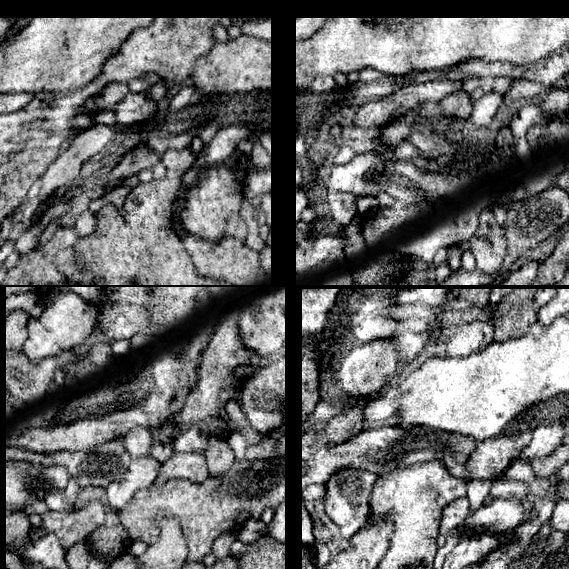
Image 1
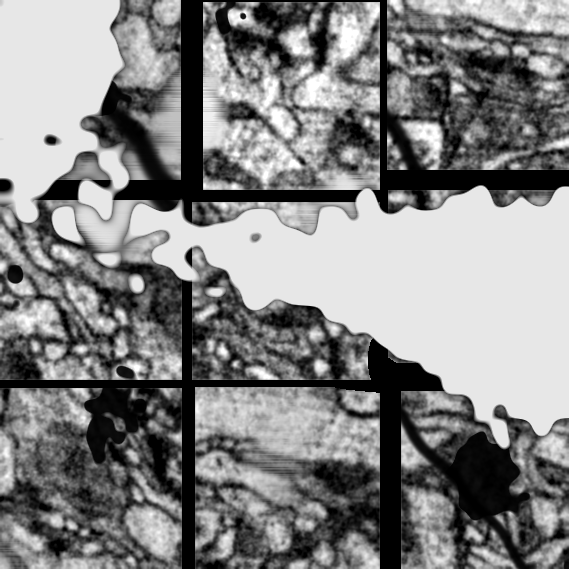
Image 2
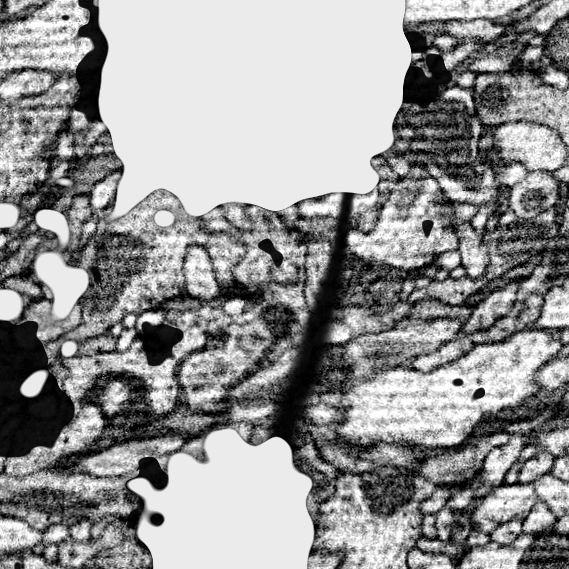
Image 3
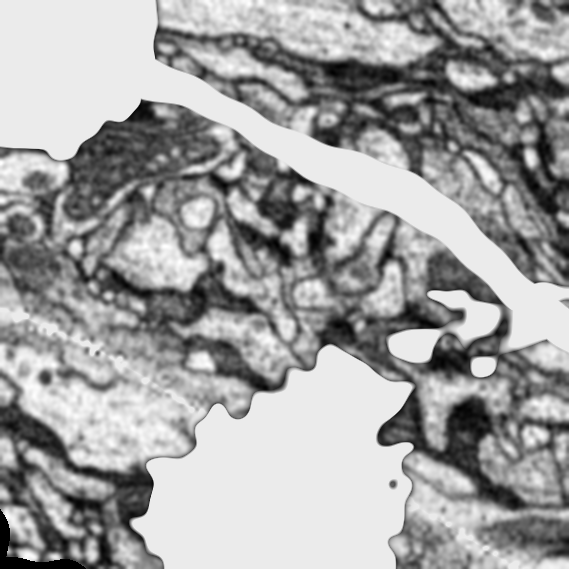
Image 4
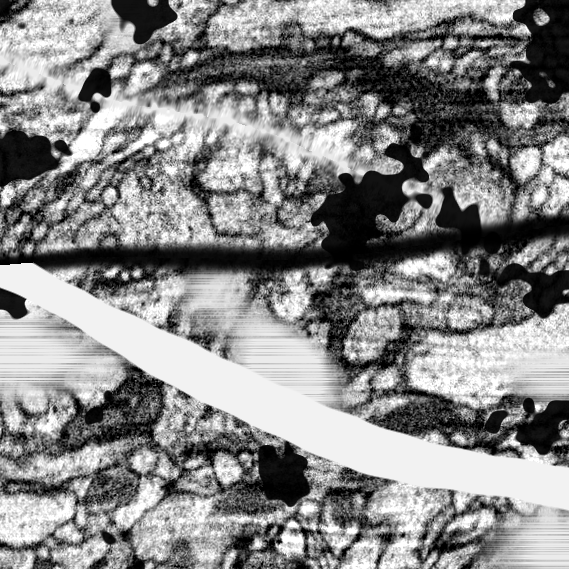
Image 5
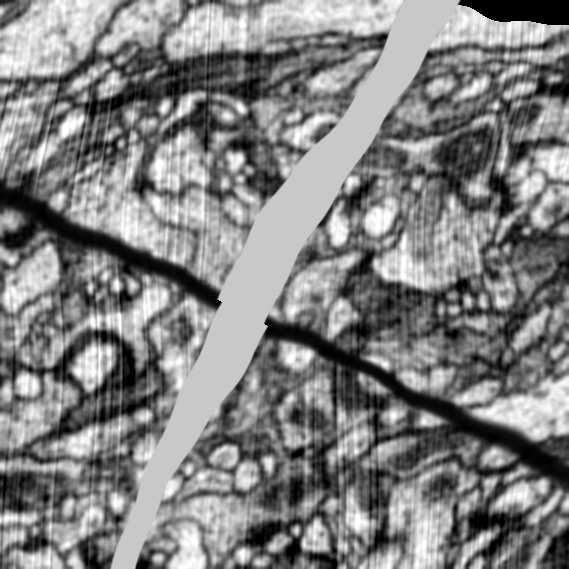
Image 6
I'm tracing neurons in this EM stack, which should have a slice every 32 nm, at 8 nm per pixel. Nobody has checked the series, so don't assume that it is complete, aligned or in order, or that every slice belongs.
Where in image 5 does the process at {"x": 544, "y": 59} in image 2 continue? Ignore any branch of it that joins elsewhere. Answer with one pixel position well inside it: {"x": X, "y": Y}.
{"x": 441, "y": 61}

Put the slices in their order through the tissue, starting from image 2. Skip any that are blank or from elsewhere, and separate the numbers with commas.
2, 4, 3, 6, 1, 5

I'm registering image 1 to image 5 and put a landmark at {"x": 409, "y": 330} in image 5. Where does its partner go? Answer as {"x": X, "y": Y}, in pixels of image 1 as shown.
{"x": 406, "y": 361}

